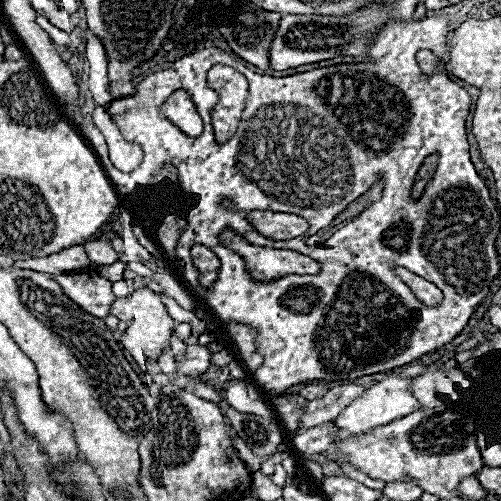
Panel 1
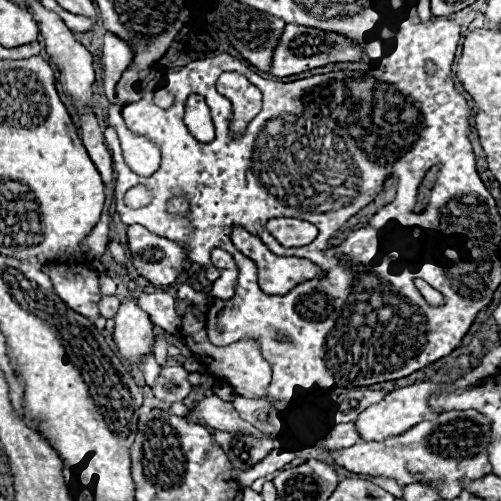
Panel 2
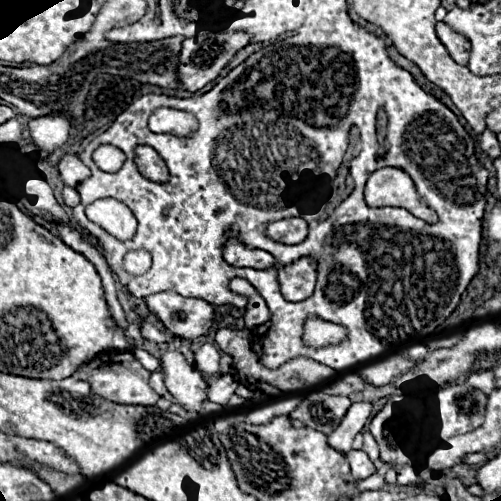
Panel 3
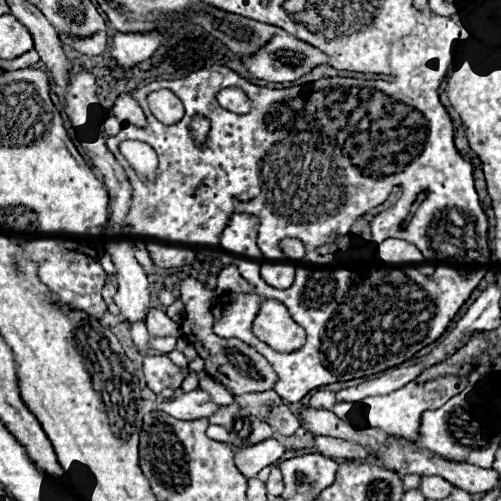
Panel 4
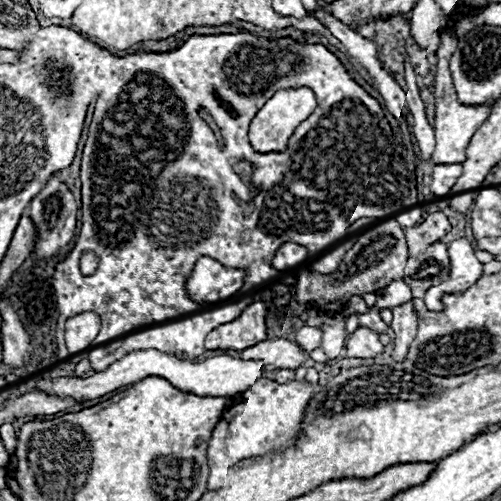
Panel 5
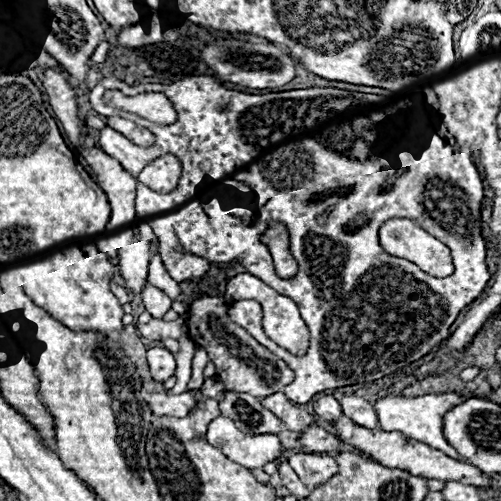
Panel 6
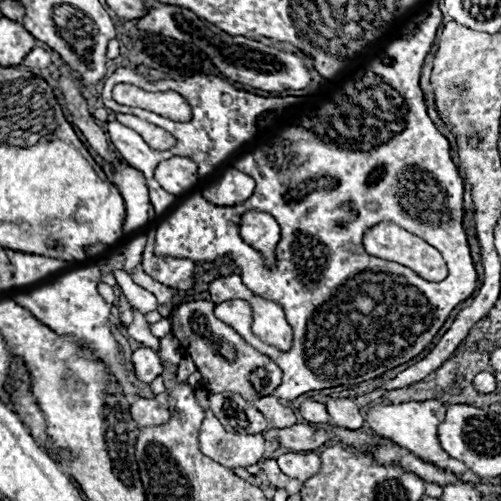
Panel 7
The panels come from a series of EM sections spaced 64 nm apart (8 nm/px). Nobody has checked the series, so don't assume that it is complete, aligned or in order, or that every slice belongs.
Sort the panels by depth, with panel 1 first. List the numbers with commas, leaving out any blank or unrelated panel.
1, 2, 3, 4, 5, 6, 7

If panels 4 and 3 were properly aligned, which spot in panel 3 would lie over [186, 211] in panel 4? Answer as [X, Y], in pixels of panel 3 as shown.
[174, 241]

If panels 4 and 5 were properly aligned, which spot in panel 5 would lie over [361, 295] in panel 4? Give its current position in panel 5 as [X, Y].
[328, 177]

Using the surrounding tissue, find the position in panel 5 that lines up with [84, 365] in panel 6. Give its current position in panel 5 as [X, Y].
[349, 421]

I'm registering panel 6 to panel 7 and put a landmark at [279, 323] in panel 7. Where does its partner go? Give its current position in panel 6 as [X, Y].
[293, 321]

